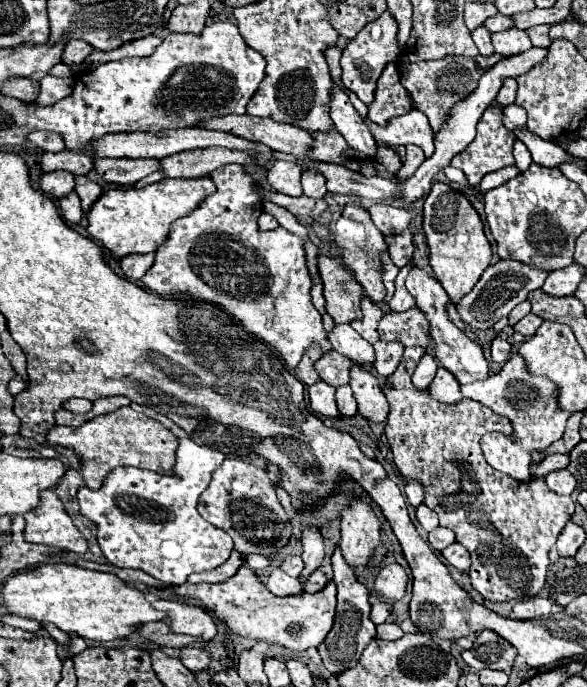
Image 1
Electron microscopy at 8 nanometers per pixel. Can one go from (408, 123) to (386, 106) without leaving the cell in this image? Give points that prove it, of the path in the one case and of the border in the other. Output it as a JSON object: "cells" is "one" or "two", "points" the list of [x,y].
{"cells":"two","points":[[368,115],[376,125],[384,126],[387,125],[391,118],[401,117],[403,114],[410,112],[413,106]]}

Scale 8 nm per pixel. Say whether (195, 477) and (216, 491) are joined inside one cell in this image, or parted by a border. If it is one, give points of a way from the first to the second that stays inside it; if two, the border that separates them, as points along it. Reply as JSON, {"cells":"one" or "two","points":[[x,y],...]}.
{"cells":"two","points":[[226,458],[222,466],[215,470],[207,489],[200,495],[197,508],[199,514],[209,524],[224,530]]}

